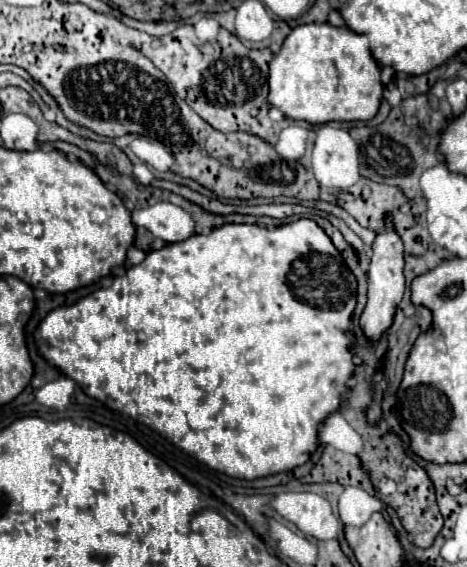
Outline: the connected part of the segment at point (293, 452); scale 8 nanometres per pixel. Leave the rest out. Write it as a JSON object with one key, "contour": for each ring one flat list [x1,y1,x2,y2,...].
{"contour":[[298,219,274,229,258,225,224,225,208,235,194,235,182,243,166,245,160,251,150,251,144,263,130,267,126,275,116,277,110,287,90,293,74,305,50,311,34,337,38,351,66,377,74,379,86,391,86,395,102,401,114,411,130,415,138,423,148,425,160,435,168,437,184,453,206,463,210,469,238,479,260,479,304,465,320,445,318,427,326,421,326,417,340,409,342,395,348,391,348,381,356,369,352,361,354,355,350,351,354,335,348,329,356,303,356,287,358,283,354,273,346,269,346,263,342,261,342,255,330,237,312,219]]}

